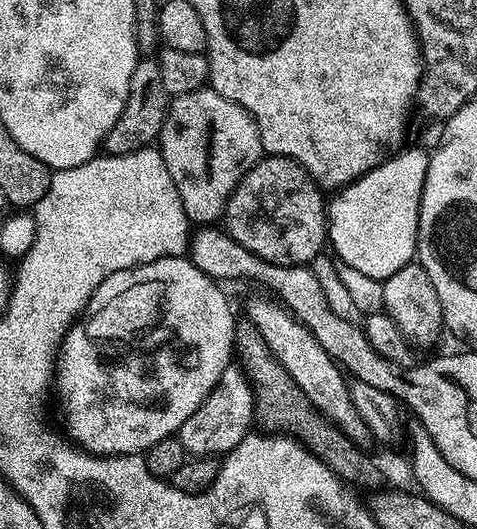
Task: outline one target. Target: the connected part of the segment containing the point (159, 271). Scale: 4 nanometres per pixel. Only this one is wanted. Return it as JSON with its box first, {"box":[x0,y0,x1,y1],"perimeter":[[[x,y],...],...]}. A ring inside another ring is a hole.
{"box":[57,261,235,457],"perimeter":[[[160,261],[146,263],[137,269],[119,271],[114,277],[101,281],[101,285],[93,293],[91,302],[87,304],[82,317],[75,320],[68,329],[65,342],[57,352],[57,387],[59,383],[59,407],[63,410],[63,423],[67,426],[66,438],[82,450],[100,457],[113,455],[139,455],[148,447],[157,445],[165,437],[178,433],[181,425],[197,413],[205,397],[209,397],[212,386],[219,380],[220,370],[228,366],[228,347],[235,342],[234,318],[227,319],[227,299],[219,295],[219,291],[210,278],[198,270],[191,261]]]}

